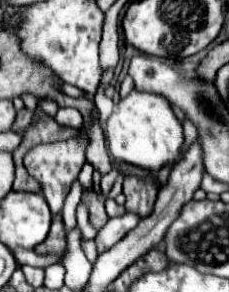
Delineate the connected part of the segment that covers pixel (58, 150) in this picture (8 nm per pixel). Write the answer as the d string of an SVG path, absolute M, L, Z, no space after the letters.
M81 129L81 139L67 139L59 143L47 143L47 145L37 145L25 155L25 169L29 175L33 175L41 187L43 187L43 197L47 199L47 205L53 215L59 215L63 211L63 203L67 193L71 191L73 181L77 179L81 167L85 165L85 147L87 147L87 135L85 129Z

